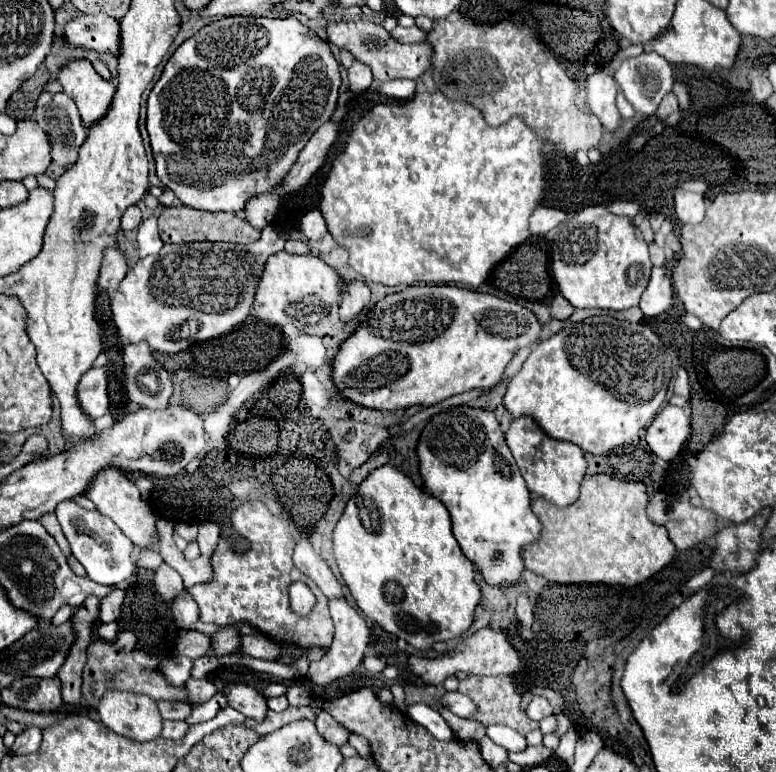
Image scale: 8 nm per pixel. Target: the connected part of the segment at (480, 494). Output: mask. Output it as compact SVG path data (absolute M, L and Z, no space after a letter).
M451 406L449 410L435 414L435 418L431 420L435 422L425 424L417 442L419 476L423 480L423 486L429 490L431 496L441 500L443 506L449 510L453 534L463 554L473 564L477 564L483 578L493 586L499 586L503 582L505 586L509 586L519 580L519 574L523 570L519 550L539 538L541 522L531 512L531 506L529 506L531 494L505 444L499 422L491 410L471 408L471 406Z

